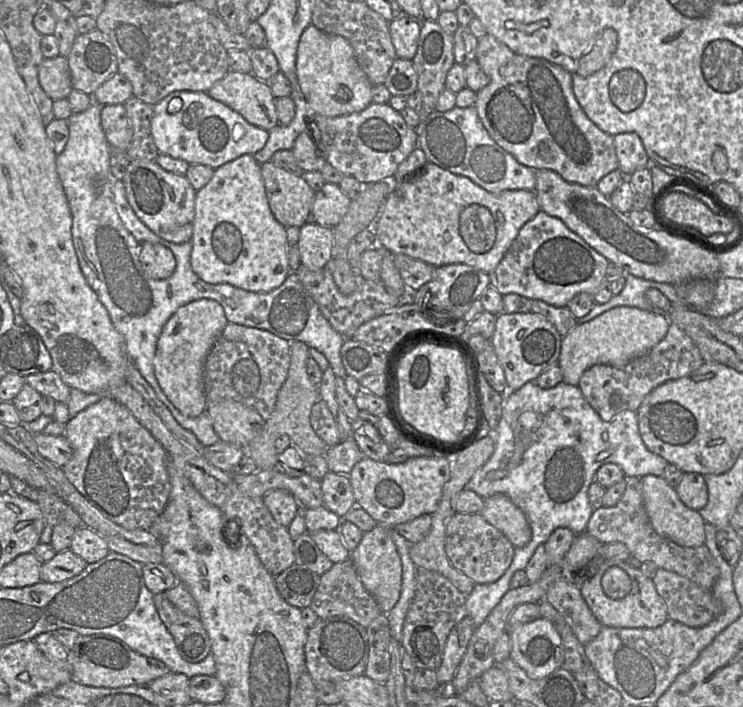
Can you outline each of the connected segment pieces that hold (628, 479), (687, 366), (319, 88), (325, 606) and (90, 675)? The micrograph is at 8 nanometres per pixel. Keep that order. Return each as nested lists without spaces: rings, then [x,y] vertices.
[[[625,476],[626,489],[620,500],[611,507],[594,509],[585,532],[602,544],[620,542],[626,545],[631,557],[639,562],[652,562],[658,569],[674,572],[705,590],[711,590],[719,577],[719,568],[708,548],[683,547],[656,533],[644,507],[642,483],[639,477]]]
[[[670,323],[666,336],[648,353],[622,367],[596,364],[584,371],[578,387],[591,407],[608,421],[622,411],[637,411],[653,389],[669,380],[690,375],[704,362],[693,340],[677,325]]]
[[[313,24],[307,26],[301,34],[297,48],[296,73],[312,114],[345,116],[360,112],[373,103],[373,85],[359,66],[348,40],[339,35],[327,34]]]
[[[351,559],[333,564],[330,570],[320,576],[310,608],[320,619],[346,616],[365,628],[382,613],[375,599],[364,587]]]
[[[109,634],[80,635],[69,650],[69,655],[72,680],[86,686],[106,688],[147,686],[151,681],[170,672],[160,660],[135,652],[123,641]]]

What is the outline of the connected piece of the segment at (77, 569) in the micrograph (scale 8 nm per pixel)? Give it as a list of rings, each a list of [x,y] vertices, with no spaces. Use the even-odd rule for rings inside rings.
[[[70,548],[58,552],[51,560],[43,562],[41,580],[49,583],[61,582],[79,575],[88,565]]]

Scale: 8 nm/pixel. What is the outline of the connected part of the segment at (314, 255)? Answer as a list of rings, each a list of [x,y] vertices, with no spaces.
[[[307,222],[300,228],[298,241],[301,265],[311,270],[328,267],[332,259],[334,231],[315,222]]]

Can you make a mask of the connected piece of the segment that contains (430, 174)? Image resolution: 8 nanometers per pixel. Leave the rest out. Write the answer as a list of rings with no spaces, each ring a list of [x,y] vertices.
[[[428,162],[411,179],[396,184],[374,224],[374,232],[377,245],[392,254],[403,254],[434,267],[466,264],[490,273],[520,229],[539,211],[535,191],[493,194],[467,177]]]

